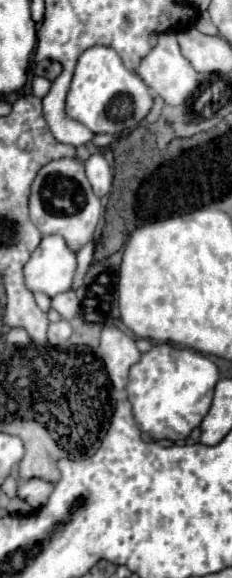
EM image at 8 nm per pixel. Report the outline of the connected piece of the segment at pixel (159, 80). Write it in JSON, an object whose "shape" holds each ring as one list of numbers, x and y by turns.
{"shape":[[166,31,166,33,158,35,156,47,152,47,152,51,140,61,140,65,136,67,136,73,168,105,180,105,180,103,184,103,196,91,196,87,198,87,198,79,196,79,198,73,194,71,194,67,190,67,190,61,180,53,174,31]]}

